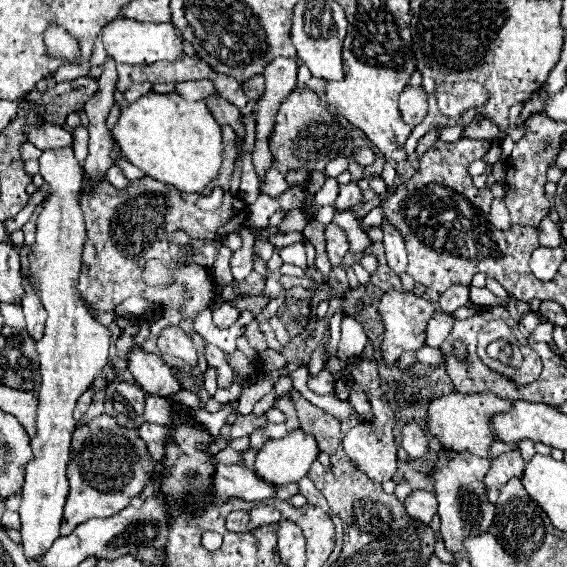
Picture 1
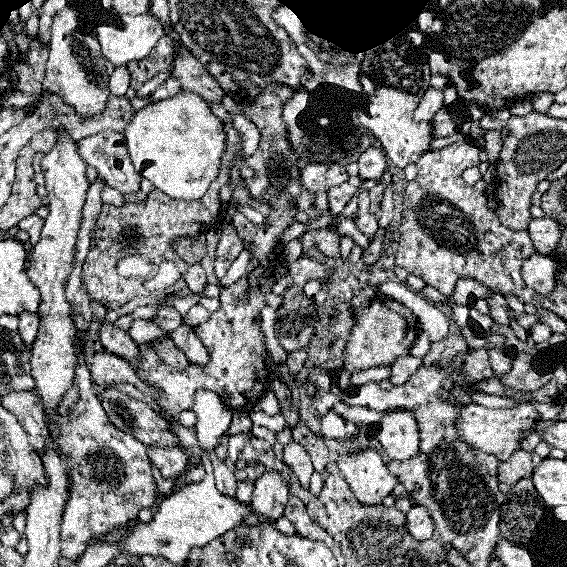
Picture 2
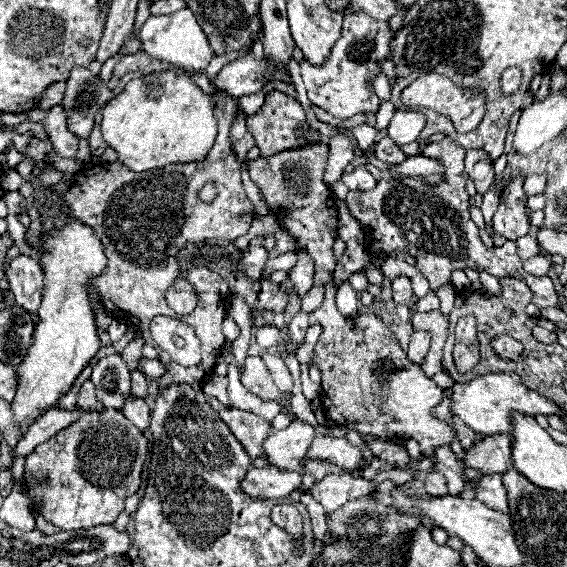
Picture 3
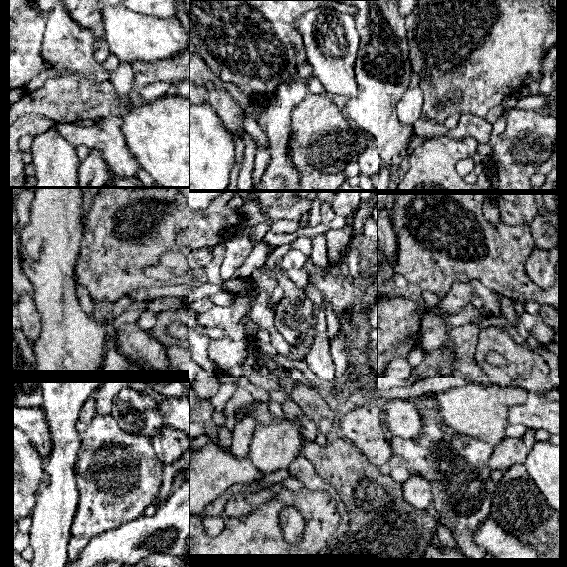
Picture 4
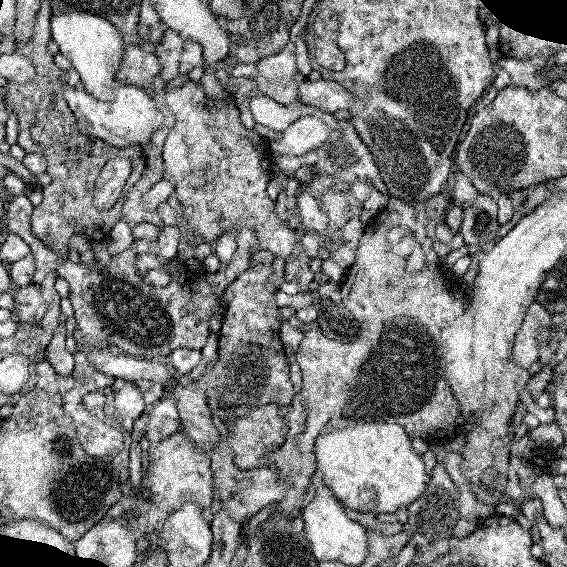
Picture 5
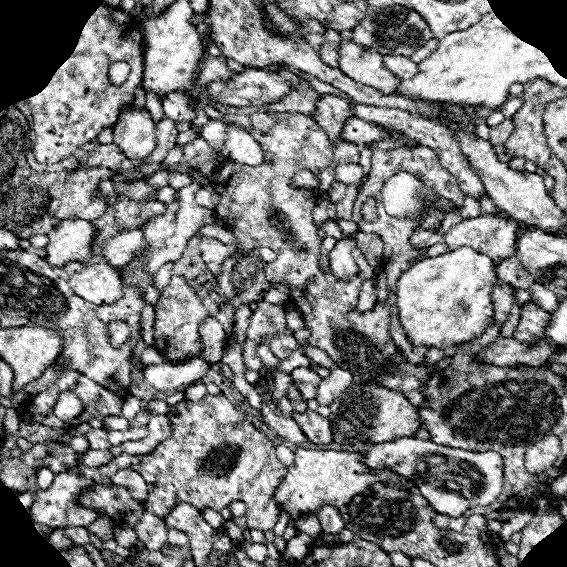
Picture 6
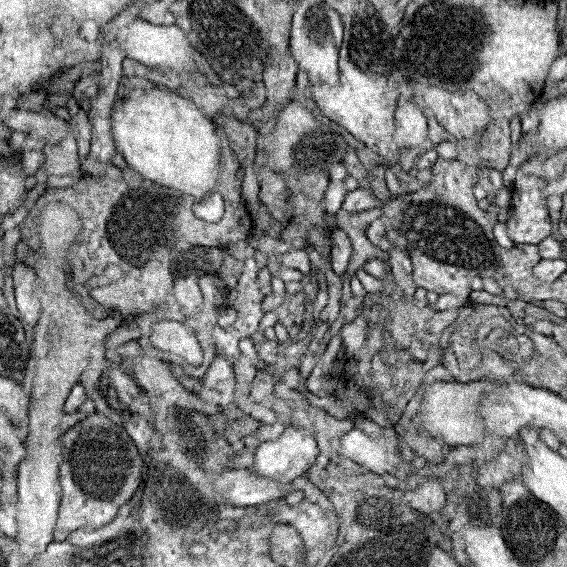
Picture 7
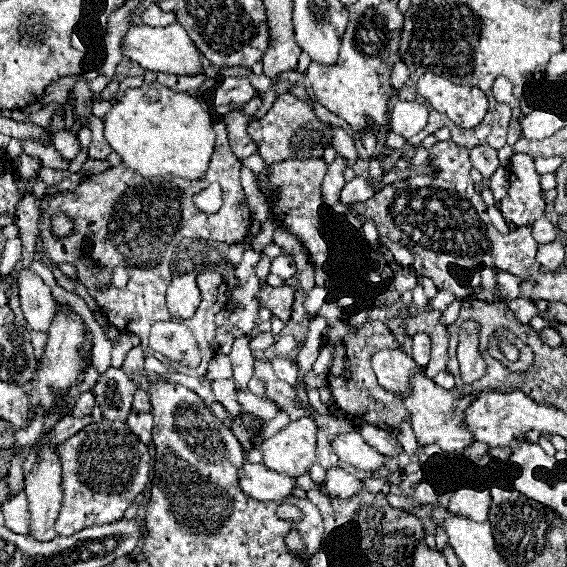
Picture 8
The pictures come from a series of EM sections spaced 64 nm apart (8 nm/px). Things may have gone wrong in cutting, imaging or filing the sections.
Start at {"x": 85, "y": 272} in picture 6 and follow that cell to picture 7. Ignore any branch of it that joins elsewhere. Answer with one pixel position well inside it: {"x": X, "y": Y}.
{"x": 430, "y": 448}

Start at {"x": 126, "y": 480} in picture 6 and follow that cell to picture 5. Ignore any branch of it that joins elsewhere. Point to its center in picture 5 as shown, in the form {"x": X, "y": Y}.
{"x": 12, "y": 248}

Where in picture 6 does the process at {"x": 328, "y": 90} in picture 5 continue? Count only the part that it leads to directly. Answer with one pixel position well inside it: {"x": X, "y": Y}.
{"x": 172, "y": 52}

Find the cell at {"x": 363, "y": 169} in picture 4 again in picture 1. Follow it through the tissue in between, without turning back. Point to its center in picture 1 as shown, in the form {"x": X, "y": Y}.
{"x": 365, "y": 156}

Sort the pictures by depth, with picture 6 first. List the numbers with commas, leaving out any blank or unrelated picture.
6, 2, 4, 1, 7, 8, 3, 5

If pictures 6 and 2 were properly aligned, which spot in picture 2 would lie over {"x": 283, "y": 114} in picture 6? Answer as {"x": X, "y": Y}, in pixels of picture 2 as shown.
{"x": 150, "y": 397}

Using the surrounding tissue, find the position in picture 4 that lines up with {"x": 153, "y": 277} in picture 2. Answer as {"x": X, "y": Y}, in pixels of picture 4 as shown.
{"x": 163, "y": 268}

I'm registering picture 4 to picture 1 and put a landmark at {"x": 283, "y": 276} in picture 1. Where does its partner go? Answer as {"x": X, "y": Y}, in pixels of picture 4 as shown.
{"x": 279, "y": 279}

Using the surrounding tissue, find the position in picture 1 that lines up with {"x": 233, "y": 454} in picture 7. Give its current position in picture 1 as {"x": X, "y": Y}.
{"x": 240, "y": 449}

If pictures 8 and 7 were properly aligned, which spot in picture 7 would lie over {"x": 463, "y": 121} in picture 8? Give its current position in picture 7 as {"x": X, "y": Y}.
{"x": 464, "y": 137}

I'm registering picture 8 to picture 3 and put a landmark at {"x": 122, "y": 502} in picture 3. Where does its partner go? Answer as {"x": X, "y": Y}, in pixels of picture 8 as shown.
{"x": 125, "y": 506}

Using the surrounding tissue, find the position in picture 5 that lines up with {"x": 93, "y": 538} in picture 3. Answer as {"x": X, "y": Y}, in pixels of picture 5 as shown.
{"x": 528, "y": 77}

